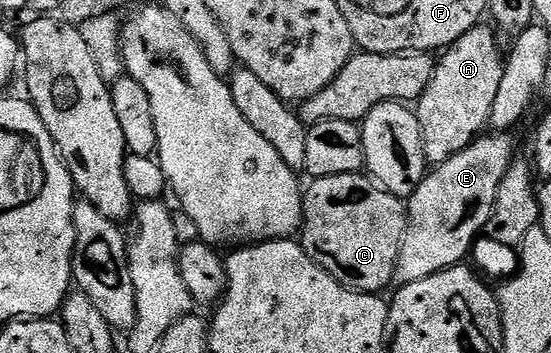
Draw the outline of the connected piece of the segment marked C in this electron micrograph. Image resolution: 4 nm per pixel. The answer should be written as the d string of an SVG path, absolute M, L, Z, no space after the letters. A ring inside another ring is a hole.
M358 172L321 176L310 183L303 194L301 229L301 243L309 258L313 258L313 262L317 262L317 266L325 269L330 276L337 278L337 282L355 292L379 294L384 291L382 288L392 287L397 258L401 254L401 242L407 229L406 203L379 187L370 175Z

